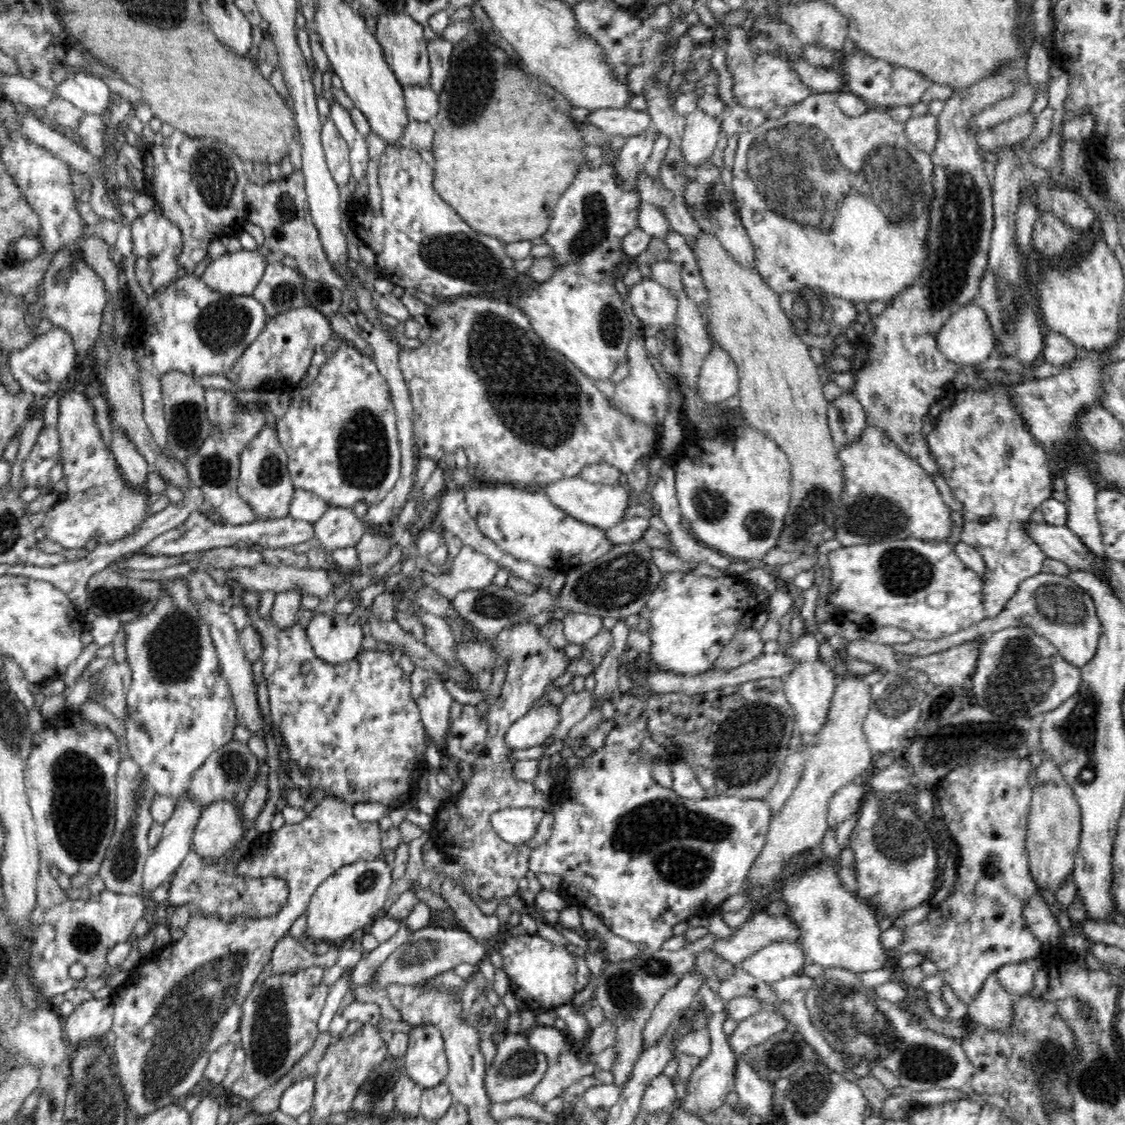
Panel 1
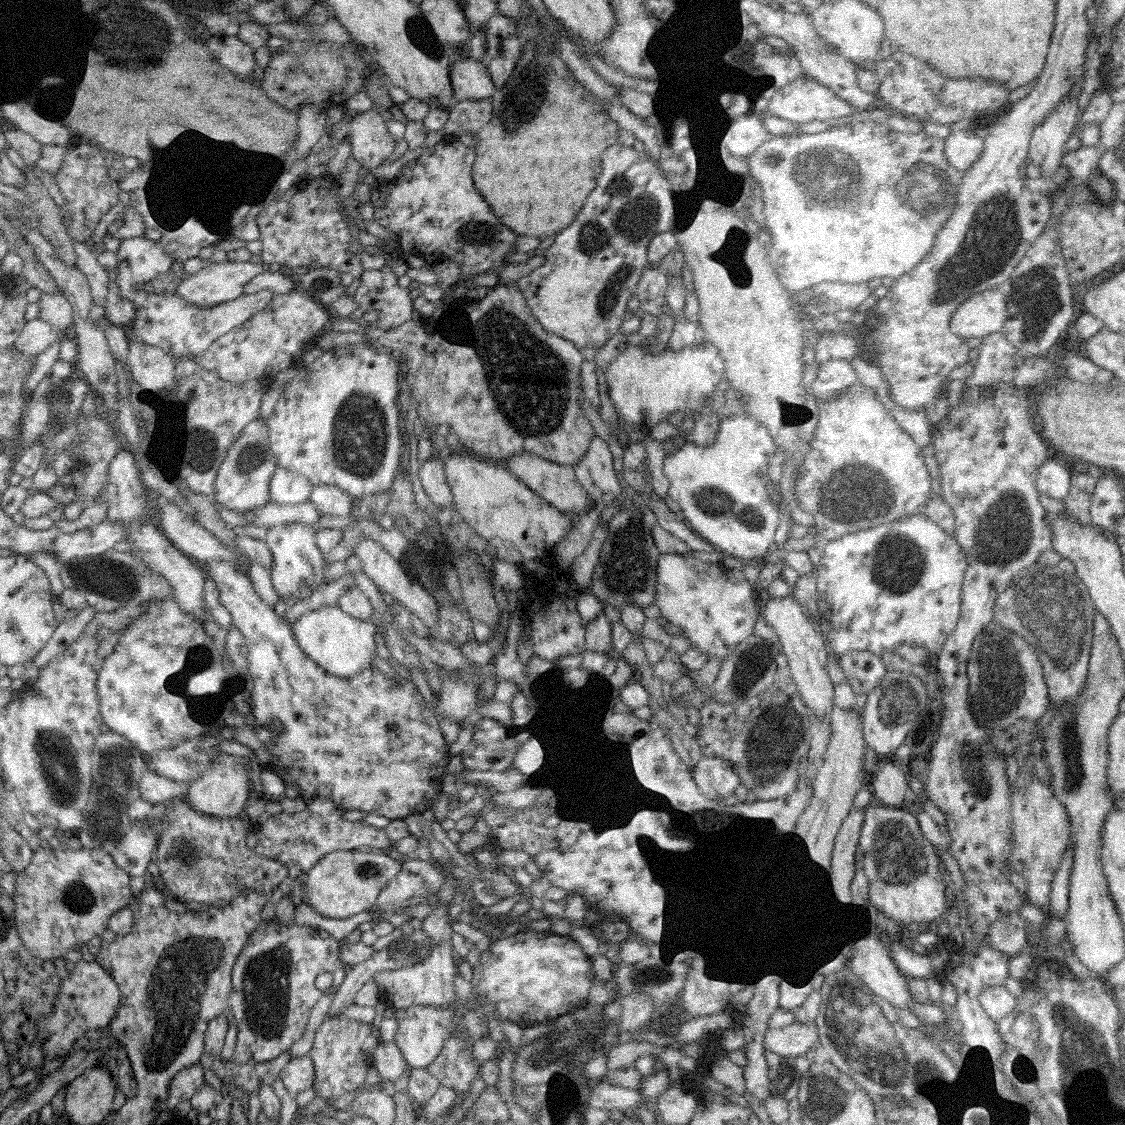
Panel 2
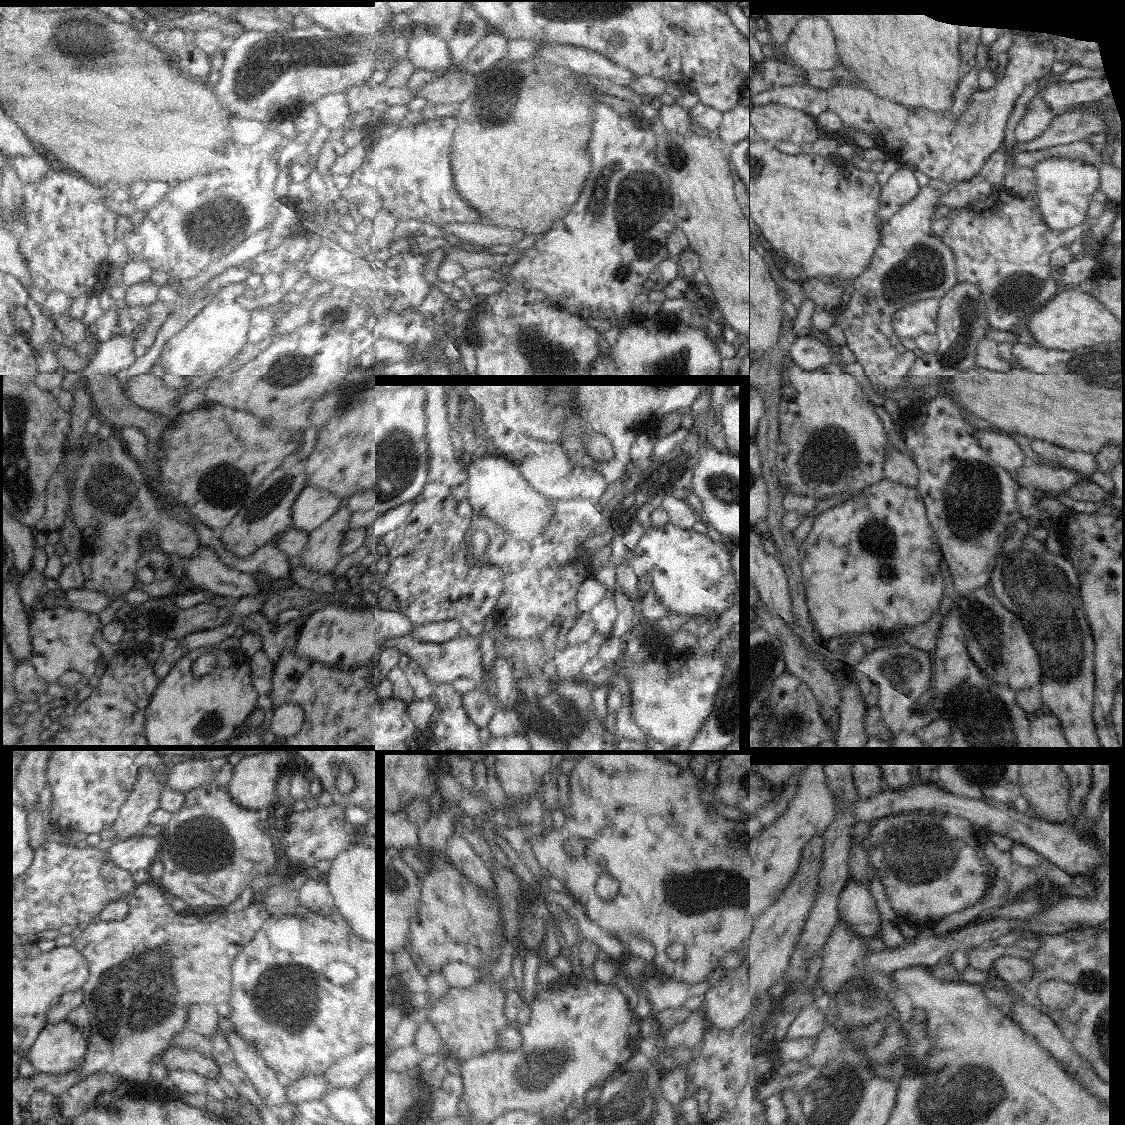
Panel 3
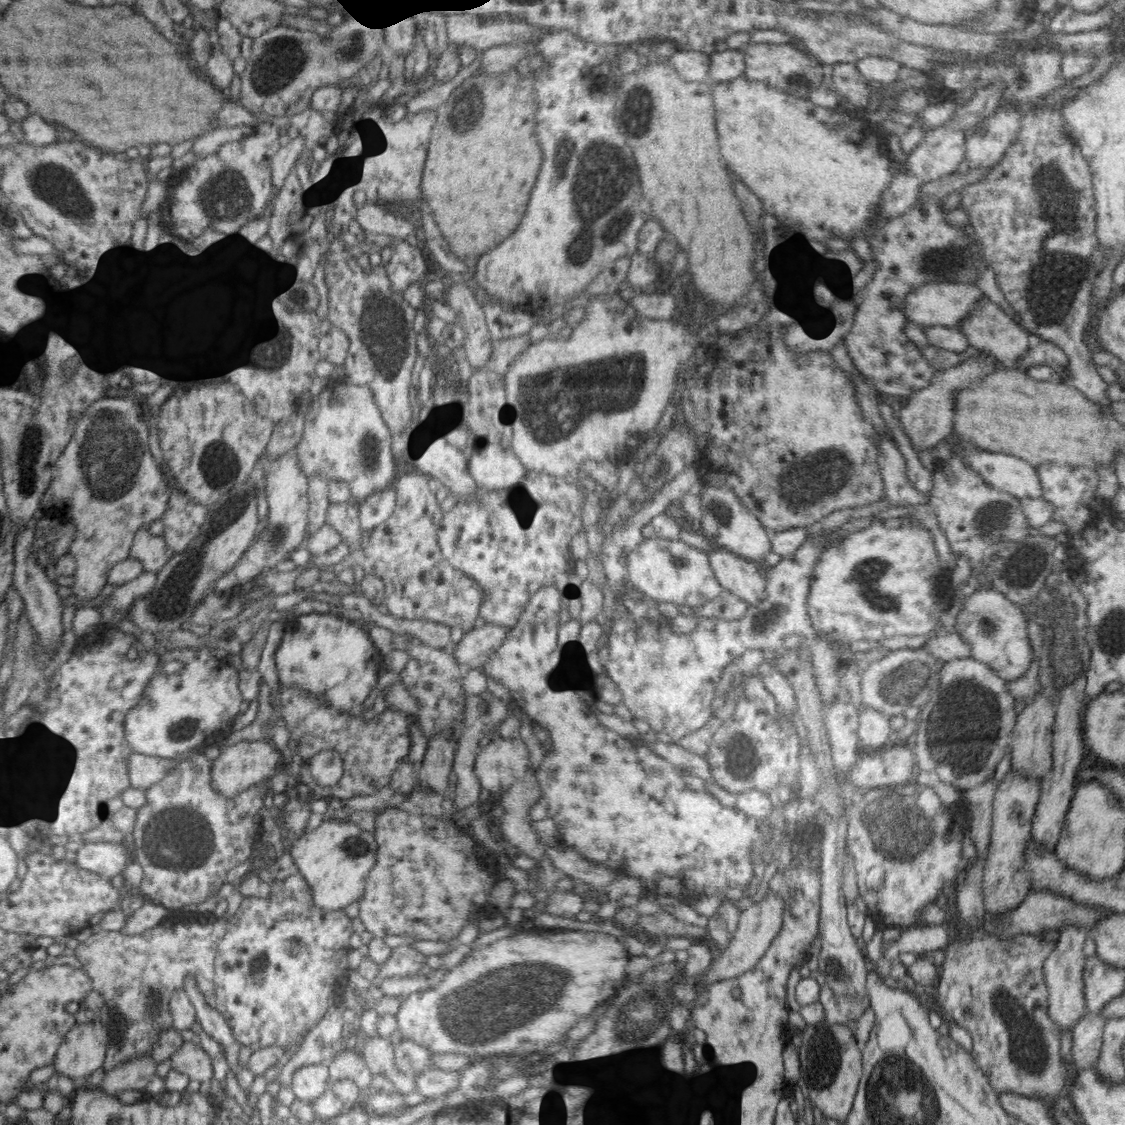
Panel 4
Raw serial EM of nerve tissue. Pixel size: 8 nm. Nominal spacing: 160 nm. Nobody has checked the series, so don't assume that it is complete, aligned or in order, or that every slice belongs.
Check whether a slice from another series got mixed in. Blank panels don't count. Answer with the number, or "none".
none

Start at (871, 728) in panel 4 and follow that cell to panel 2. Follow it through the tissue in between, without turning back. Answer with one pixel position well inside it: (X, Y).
(891, 784)

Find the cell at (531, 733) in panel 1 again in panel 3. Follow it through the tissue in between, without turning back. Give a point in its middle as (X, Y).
(518, 768)

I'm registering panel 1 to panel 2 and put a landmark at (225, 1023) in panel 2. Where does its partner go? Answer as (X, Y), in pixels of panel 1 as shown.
(225, 1052)

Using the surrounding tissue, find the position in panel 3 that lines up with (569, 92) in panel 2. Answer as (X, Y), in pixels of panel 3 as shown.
(561, 74)

